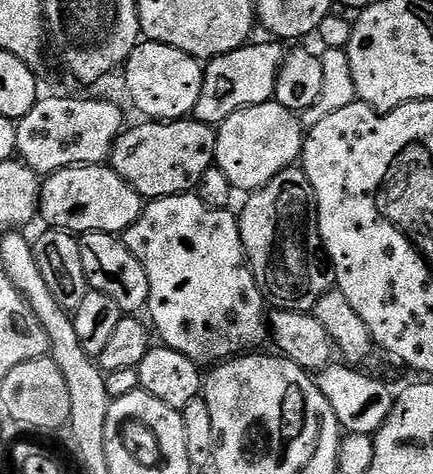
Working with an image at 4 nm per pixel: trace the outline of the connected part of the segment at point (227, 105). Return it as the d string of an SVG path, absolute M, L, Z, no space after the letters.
M248 42L243 47L233 50L224 56L215 56L206 61L201 82L201 96L193 113L194 119L202 124L218 126L229 114L242 108L264 104L275 94L275 82L279 67L283 64L285 48L279 42L255 44Z

